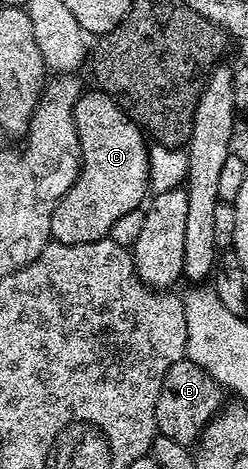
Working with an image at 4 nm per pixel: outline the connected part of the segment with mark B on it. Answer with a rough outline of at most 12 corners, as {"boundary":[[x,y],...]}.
{"boundary":[[171,363],[155,403],[158,434],[192,446],[223,407],[221,384]]}

